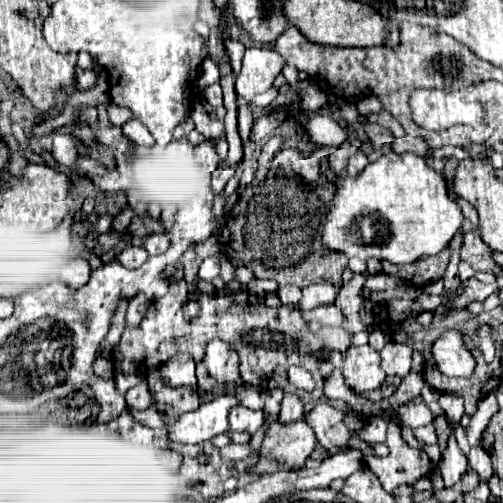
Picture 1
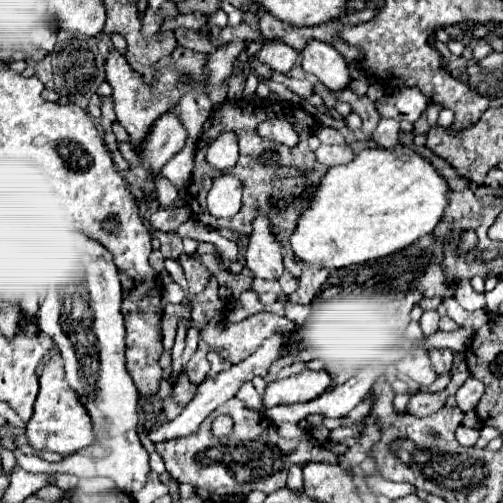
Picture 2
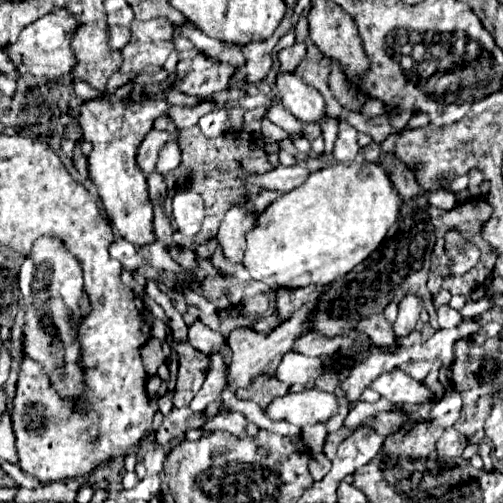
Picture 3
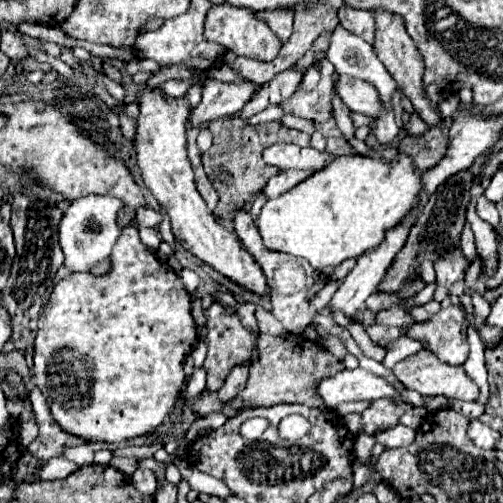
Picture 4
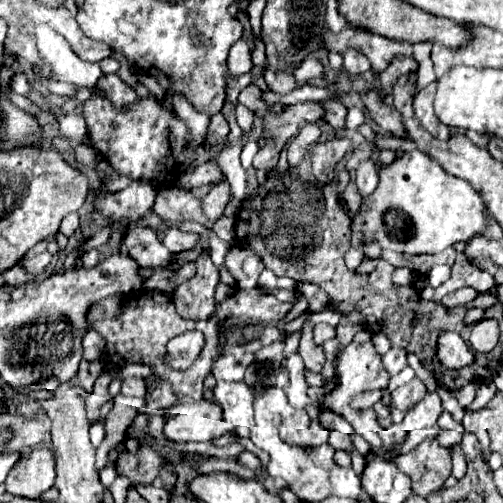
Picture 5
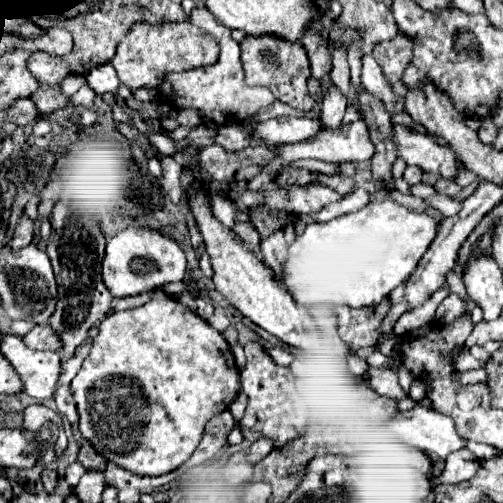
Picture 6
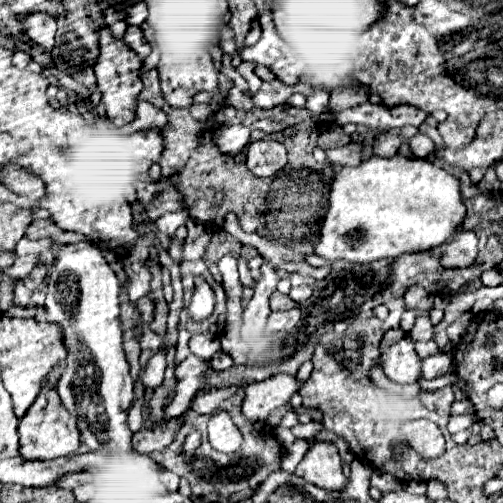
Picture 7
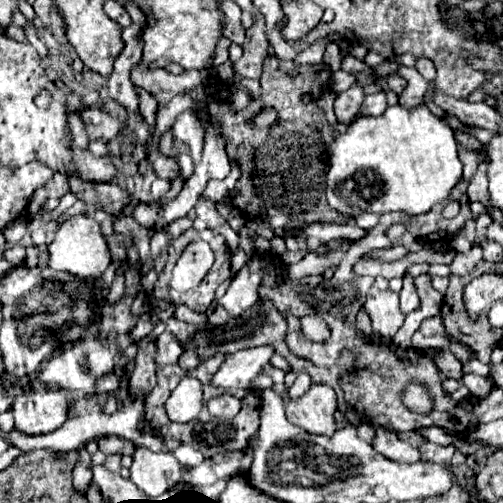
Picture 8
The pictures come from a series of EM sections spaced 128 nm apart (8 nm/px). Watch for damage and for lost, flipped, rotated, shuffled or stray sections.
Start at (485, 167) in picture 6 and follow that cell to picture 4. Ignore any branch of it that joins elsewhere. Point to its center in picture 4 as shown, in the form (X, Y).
(393, 46)

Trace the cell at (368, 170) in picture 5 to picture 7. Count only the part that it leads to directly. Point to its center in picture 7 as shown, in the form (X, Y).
(387, 146)

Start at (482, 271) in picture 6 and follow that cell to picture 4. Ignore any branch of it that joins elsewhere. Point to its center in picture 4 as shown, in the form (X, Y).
(450, 270)

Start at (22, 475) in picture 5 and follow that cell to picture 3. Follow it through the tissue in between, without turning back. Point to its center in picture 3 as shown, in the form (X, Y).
(11, 189)

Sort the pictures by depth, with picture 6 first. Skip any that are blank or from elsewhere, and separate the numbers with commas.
6, 4, 3, 2, 7, 8, 1, 5

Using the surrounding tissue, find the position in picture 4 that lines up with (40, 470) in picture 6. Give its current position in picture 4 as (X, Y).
(4, 425)

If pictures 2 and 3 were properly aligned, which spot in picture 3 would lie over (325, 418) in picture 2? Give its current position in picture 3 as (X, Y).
(301, 438)

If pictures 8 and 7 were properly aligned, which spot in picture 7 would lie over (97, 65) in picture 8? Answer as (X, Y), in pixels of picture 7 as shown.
(109, 103)

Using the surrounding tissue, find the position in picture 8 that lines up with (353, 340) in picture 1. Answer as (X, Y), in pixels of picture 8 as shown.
(367, 290)

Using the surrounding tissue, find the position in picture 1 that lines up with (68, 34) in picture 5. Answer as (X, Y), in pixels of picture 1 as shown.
(34, 49)

